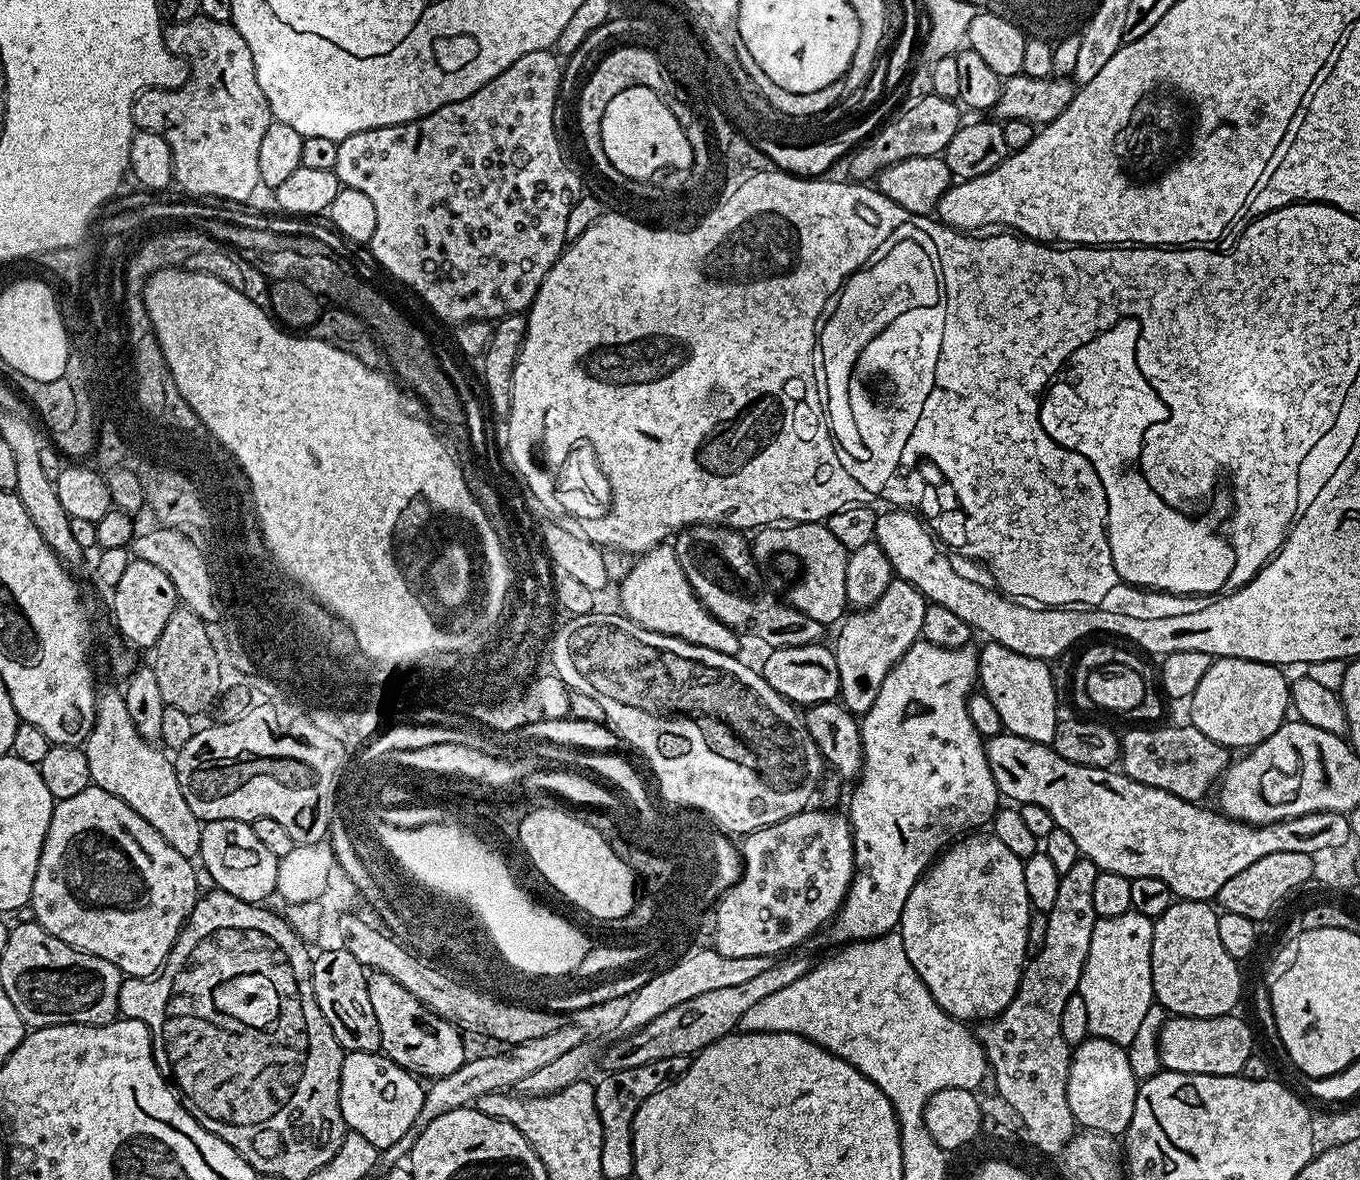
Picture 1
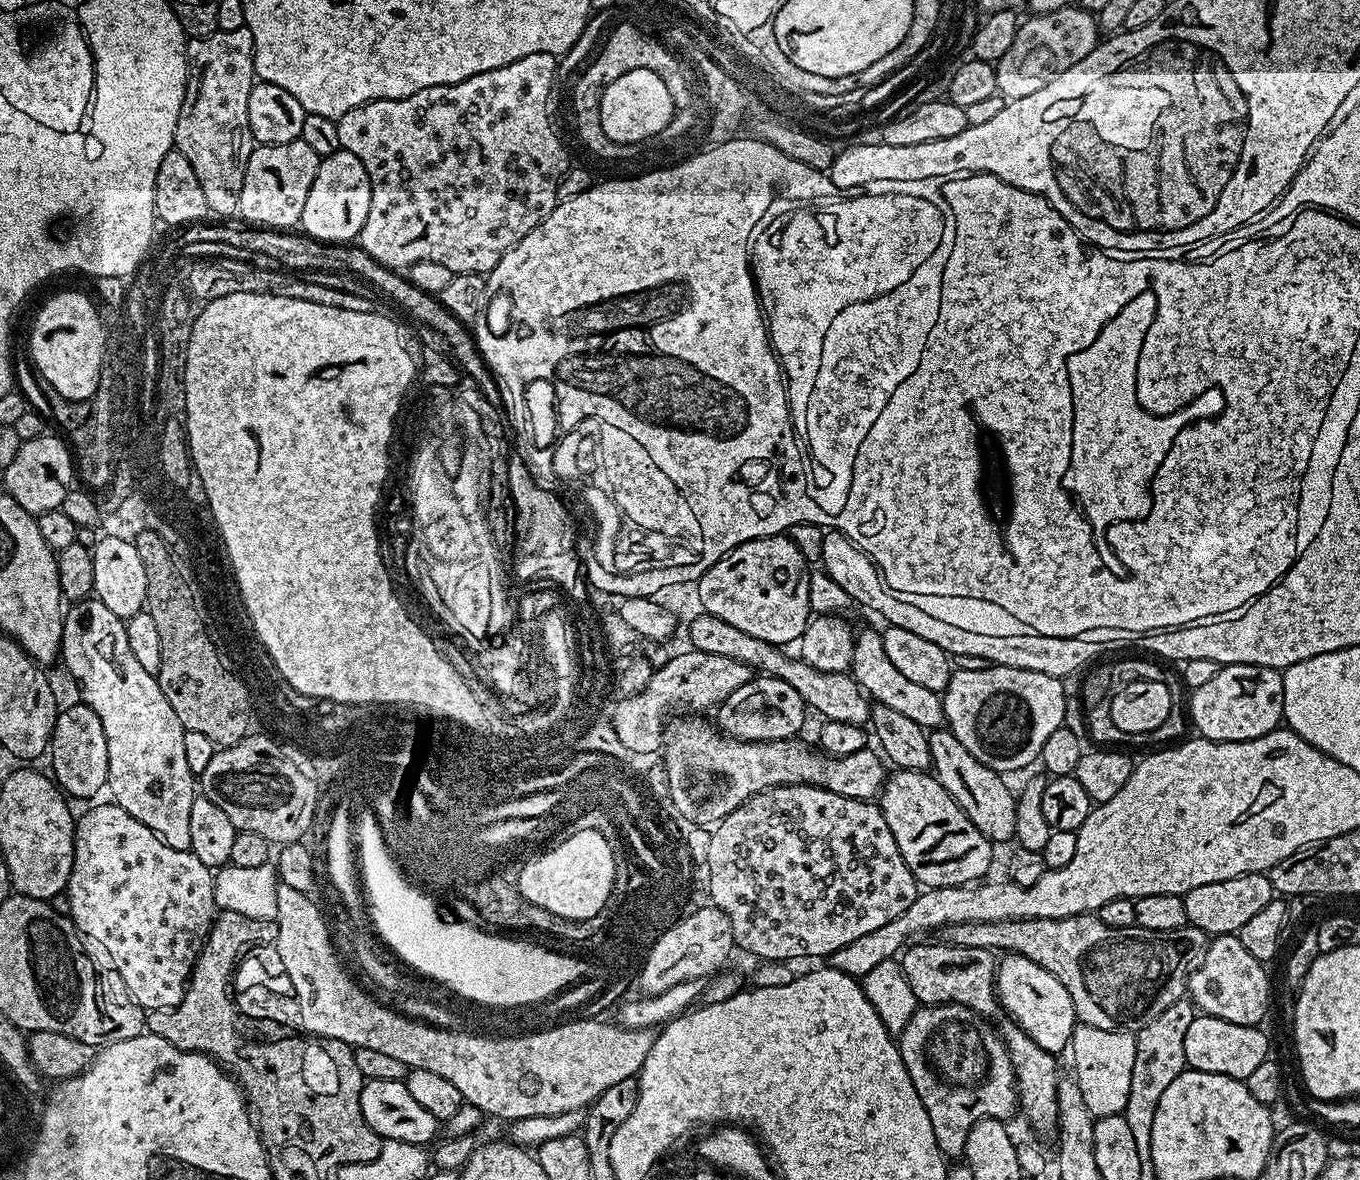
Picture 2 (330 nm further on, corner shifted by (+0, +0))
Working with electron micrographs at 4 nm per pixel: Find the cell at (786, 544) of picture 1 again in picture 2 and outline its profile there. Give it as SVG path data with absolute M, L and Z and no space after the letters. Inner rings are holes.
M787 534L759 536L756 540L740 544L734 551L727 552L722 559L714 562L698 579L698 589L705 613L729 623L733 633L741 632L741 637L758 638L767 644L789 646L799 641L813 615L810 606L811 577L810 566Z

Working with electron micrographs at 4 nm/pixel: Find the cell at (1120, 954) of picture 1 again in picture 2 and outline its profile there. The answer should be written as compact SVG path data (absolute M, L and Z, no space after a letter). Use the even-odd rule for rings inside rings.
M1077 1023L1072 1032L1072 1068L1083 1101L1092 1117L1121 1115L1130 1098L1130 1074L1134 1074L1136 1037L1131 1032L1098 1030L1098 1026Z

